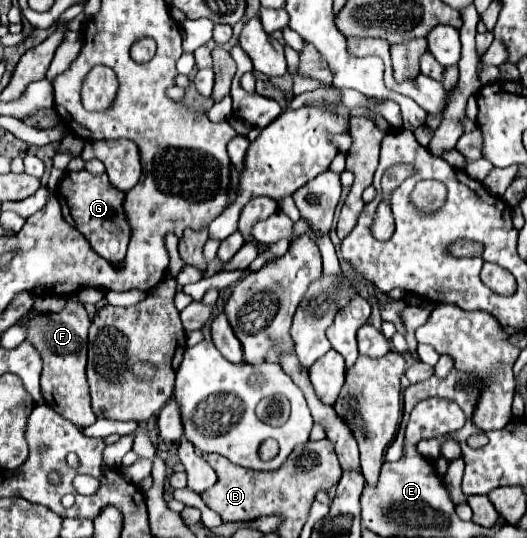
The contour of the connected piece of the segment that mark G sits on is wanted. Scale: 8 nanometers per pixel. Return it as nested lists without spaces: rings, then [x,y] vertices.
[[[87,170],[81,172],[65,172],[61,184],[55,190],[63,220],[77,228],[91,244],[91,248],[109,262],[121,262],[125,258],[125,250],[129,244],[129,222],[123,212],[125,194],[111,186],[107,174],[91,174]]]

